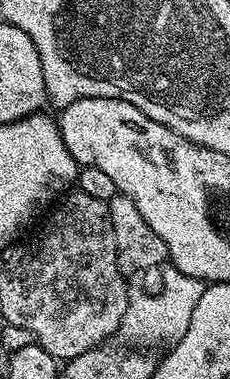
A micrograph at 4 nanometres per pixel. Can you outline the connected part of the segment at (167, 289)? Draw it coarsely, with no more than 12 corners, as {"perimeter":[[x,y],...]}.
{"perimeter":[[174,267],[130,298],[118,336],[170,346],[189,331],[205,285]]}

